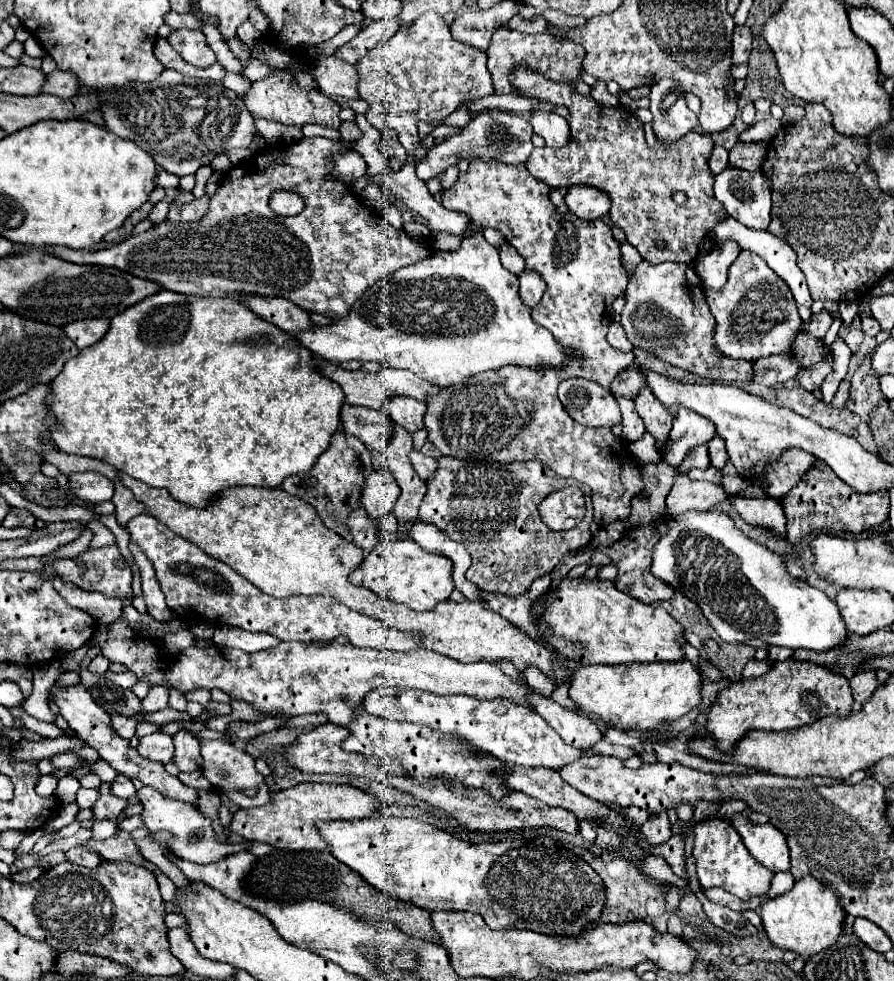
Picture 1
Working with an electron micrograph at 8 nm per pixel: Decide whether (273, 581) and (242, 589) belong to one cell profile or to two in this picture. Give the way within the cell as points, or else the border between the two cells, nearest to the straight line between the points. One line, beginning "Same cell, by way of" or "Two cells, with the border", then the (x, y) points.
Two cells, with the border (229, 565), (241, 577), (250, 581), (257, 589), (264, 591), (267, 595), (272, 595), (276, 598), (298, 595)

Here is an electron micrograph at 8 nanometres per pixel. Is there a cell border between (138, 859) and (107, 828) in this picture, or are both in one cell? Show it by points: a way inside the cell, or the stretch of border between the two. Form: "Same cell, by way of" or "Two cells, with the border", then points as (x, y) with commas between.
Two cells, with the border (92, 838), (95, 839), (95, 841), (107, 840), (109, 839), (109, 837), (115, 835), (118, 829)

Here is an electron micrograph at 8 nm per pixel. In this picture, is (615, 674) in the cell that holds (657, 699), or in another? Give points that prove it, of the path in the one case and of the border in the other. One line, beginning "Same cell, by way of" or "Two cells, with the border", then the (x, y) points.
Same cell, by way of (652, 699), (628, 700)

